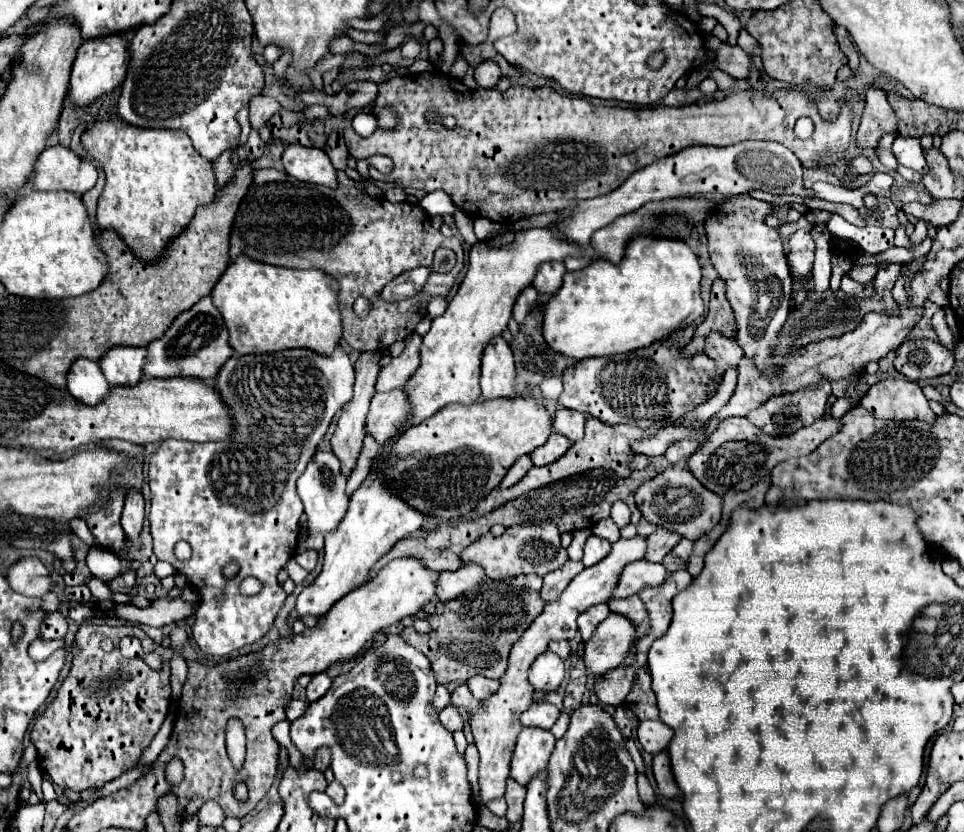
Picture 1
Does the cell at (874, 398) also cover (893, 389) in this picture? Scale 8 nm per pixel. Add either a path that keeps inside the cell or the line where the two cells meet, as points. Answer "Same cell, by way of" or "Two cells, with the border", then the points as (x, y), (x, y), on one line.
Same cell, by way of (884, 395)

